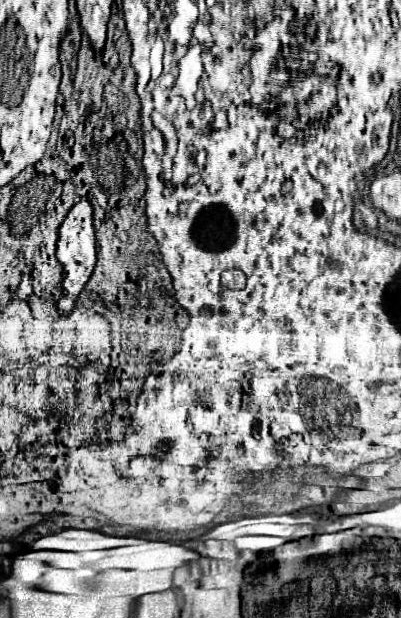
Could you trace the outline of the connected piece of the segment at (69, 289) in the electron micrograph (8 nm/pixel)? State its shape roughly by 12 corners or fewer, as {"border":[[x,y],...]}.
{"border":[[83,197],[63,219],[57,307],[69,313],[95,269],[93,207]]}

